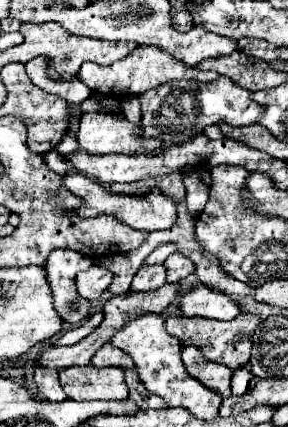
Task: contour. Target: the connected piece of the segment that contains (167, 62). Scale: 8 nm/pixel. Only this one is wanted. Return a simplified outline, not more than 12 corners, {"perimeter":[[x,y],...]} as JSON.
{"perimeter":[[138,47],[108,67],[86,63],[80,81],[128,97],[174,79],[210,83],[162,49]]}

